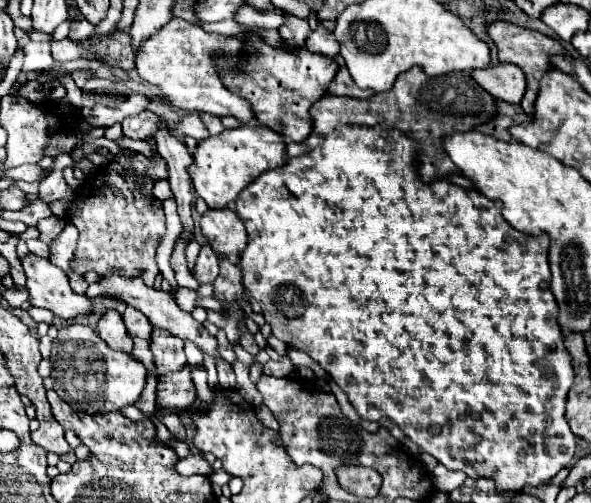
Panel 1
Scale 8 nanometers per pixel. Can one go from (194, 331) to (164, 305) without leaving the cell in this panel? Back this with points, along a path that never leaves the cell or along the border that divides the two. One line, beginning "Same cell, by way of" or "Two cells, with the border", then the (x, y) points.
Same cell, by way of (180, 318)

